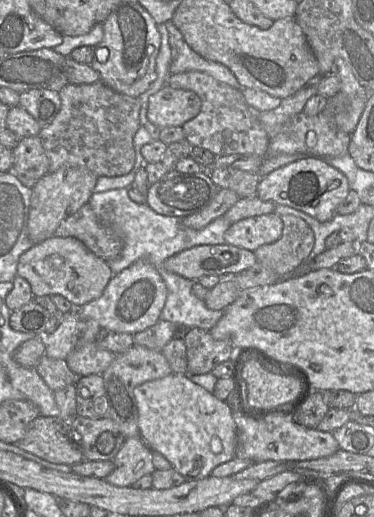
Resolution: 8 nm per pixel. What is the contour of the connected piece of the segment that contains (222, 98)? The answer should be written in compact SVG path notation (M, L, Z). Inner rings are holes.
M187 71L170 74L167 83L173 88L193 91L201 100L201 109L199 113L182 125L185 138L192 146L207 149L216 157L231 154L248 154L261 158L265 158L267 156L270 137L260 121L260 111L246 102L242 89L233 88L226 83L218 81L207 73L200 71Z

